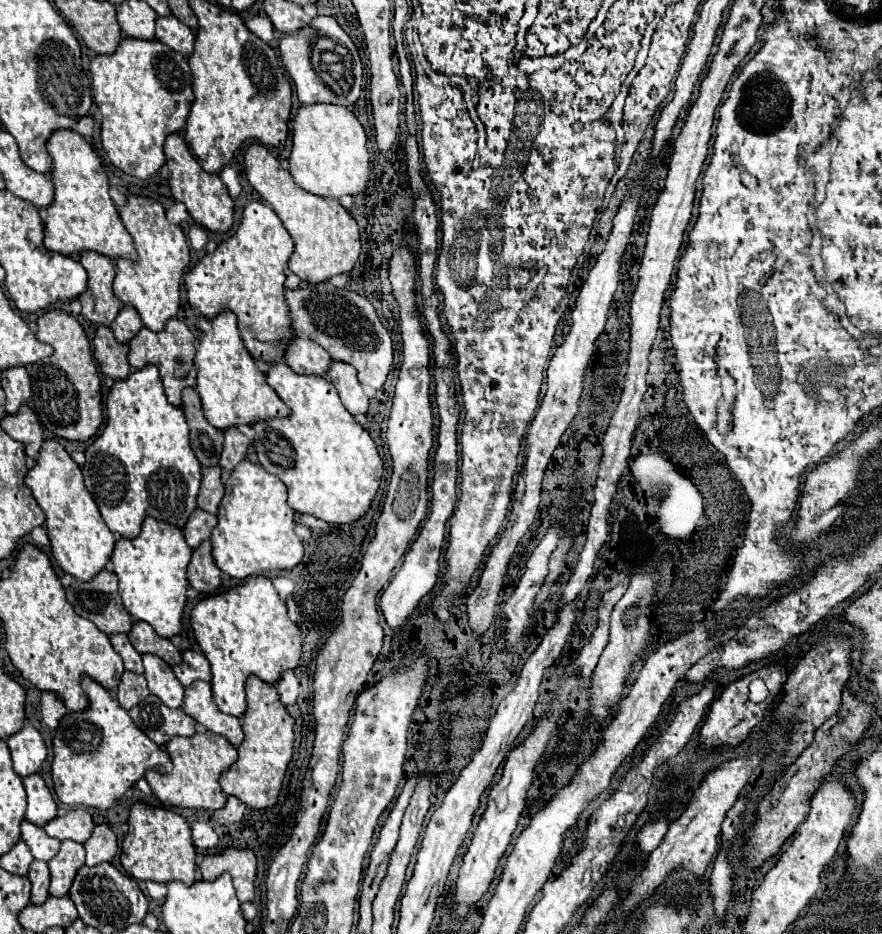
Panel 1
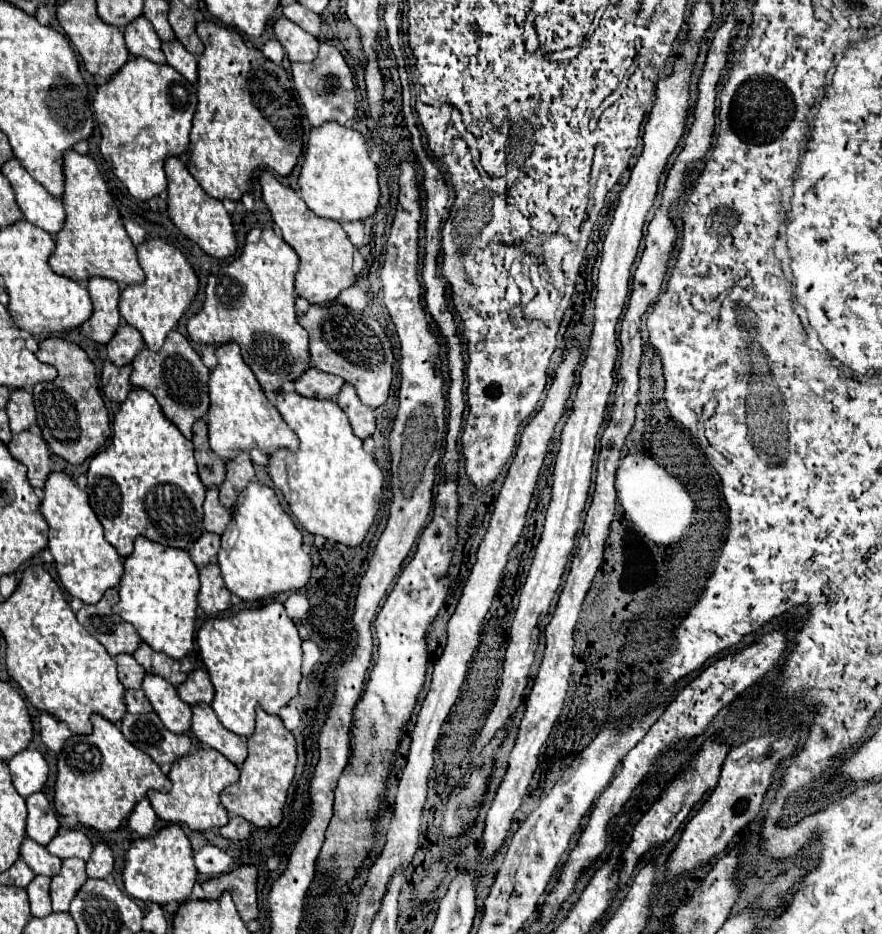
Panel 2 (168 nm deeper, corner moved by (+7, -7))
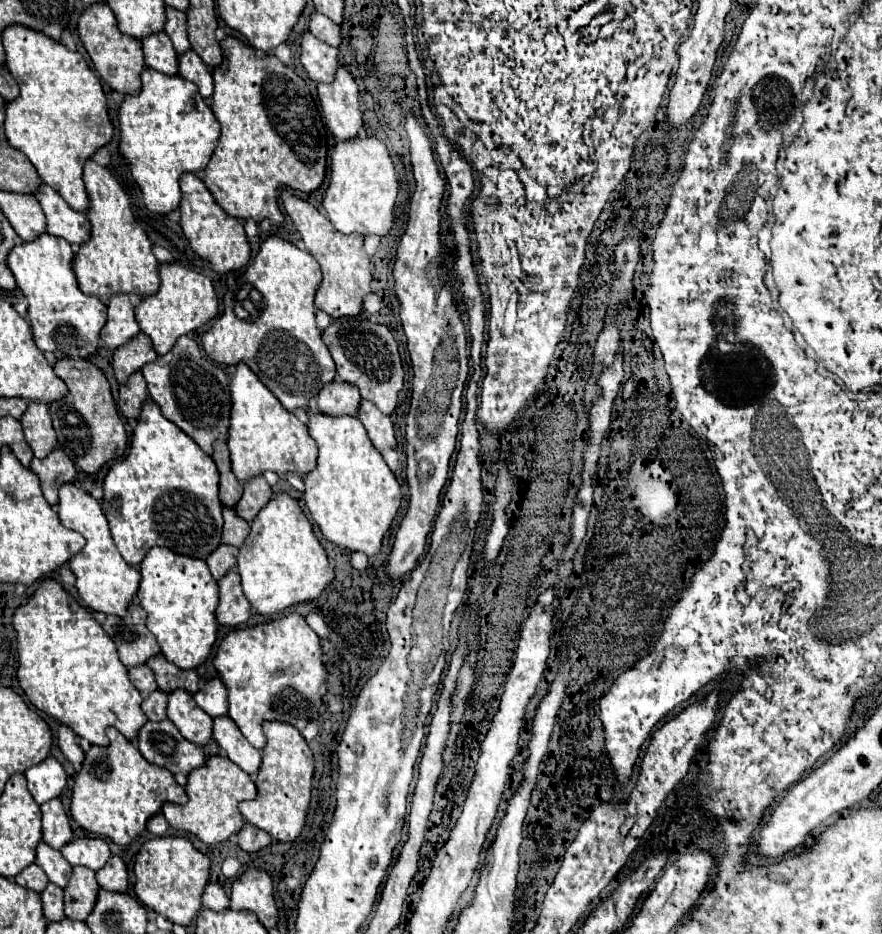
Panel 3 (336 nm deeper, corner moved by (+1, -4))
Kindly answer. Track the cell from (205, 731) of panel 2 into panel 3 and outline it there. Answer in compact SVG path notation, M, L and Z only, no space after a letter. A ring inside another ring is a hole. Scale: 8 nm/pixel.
M227 715L213 719L213 739L217 745L227 753L227 757L237 763L241 769L245 769L249 775L259 771L261 765L261 751L255 749L239 731L235 721L231 721Z

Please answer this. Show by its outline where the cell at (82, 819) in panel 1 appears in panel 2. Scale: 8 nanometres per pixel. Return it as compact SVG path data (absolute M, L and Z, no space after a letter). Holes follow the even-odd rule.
M61 830L49 844L47 844L47 850L65 860L65 858L81 858L81 860L89 860L91 856L91 850L93 850L93 844L91 840L79 832L79 830Z

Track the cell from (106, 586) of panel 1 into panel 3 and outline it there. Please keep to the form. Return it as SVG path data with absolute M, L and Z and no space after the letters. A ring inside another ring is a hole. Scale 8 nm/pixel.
M133 599L127 607L127 615L107 615L105 623L101 625L105 633L113 639L119 659L125 667L143 665L149 657L159 653L159 645L155 635L145 627L143 621L145 613L139 607L139 601Z

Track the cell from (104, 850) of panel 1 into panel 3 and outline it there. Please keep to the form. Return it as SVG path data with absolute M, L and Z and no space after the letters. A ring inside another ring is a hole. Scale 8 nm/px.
M111 855L107 865L97 871L97 881L103 889L111 891L125 891L127 889L127 867L121 857Z

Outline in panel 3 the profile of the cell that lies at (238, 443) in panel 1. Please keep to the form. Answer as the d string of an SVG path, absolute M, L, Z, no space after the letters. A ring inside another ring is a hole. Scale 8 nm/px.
M263 475L251 477L243 485L243 495L241 495L239 503L235 505L235 511L239 513L239 517L251 521L255 517L255 513L259 513L259 509L271 499L271 495L273 495L273 491Z

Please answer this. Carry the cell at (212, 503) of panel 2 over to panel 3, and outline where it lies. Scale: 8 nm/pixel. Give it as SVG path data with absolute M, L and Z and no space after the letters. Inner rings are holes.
M223 507L223 533L221 533L221 541L223 543L229 543L229 545L243 545L247 533L249 533L249 521L241 519L235 509L231 507Z

